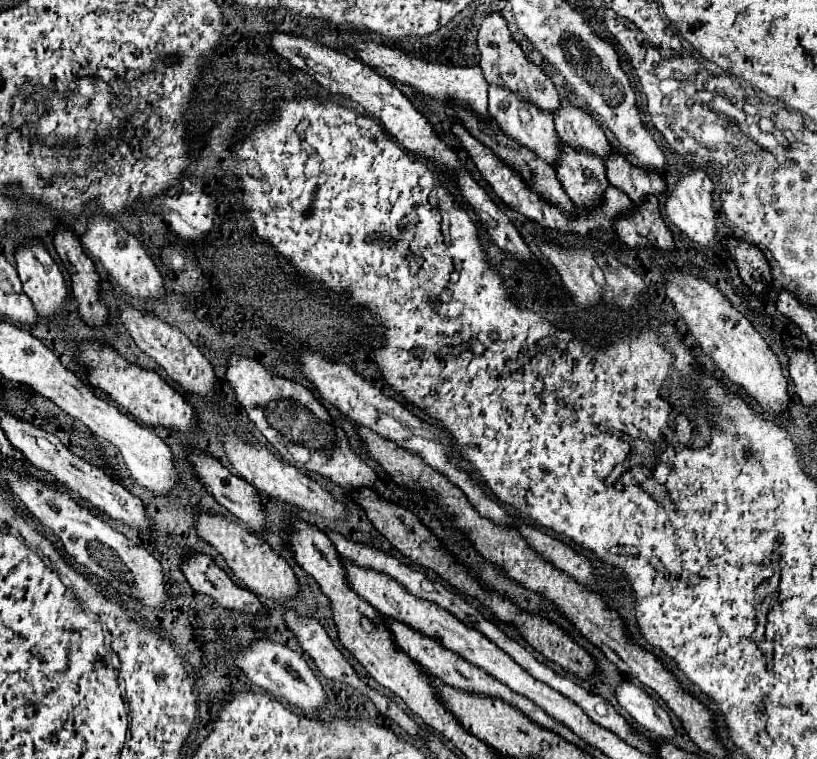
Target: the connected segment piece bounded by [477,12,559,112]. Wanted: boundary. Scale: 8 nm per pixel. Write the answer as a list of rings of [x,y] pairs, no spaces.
[[[489,12],[483,18],[483,22],[479,26],[479,34],[477,34],[477,46],[481,52],[479,66],[483,68],[485,80],[489,84],[503,84],[505,88],[511,88],[517,96],[523,96],[525,100],[539,104],[539,108],[543,108],[547,112],[553,112],[559,106],[559,94],[557,94],[551,78],[537,64],[533,64],[531,58],[513,40],[509,26],[501,12]]]

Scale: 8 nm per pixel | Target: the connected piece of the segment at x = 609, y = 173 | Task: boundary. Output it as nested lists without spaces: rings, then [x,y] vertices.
[[[615,150],[611,152],[611,156],[607,156],[607,160],[603,160],[603,164],[607,180],[615,188],[625,192],[633,200],[633,204],[639,204],[639,200],[643,200],[643,196],[647,194],[659,194],[665,190],[665,182],[659,174],[645,172],[643,168],[633,166]]]

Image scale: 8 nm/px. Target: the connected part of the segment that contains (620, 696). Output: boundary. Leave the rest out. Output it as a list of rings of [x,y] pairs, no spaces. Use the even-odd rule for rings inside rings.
[[[619,682],[615,688],[615,698],[619,706],[645,730],[661,738],[675,736],[675,728],[671,724],[669,714],[661,706],[657,706],[657,702],[649,698],[649,694],[643,692],[639,686],[633,686],[629,682]]]

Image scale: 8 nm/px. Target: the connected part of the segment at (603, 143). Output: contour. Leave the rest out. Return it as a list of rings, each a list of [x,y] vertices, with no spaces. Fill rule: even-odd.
[[[561,100],[561,106],[559,110],[553,112],[553,116],[555,116],[555,130],[565,144],[591,150],[599,158],[605,158],[611,152],[611,144],[607,142],[605,132],[585,110],[573,106],[571,102]]]

